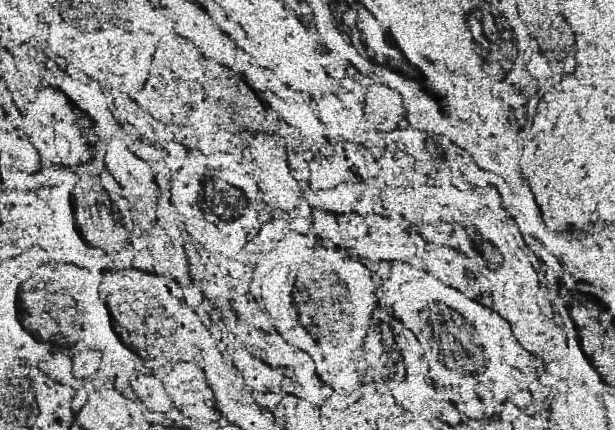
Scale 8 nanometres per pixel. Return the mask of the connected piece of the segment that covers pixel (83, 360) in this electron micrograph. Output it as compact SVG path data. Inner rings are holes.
M97 347L83 349L73 357L73 379L93 379L101 367L101 353Z

